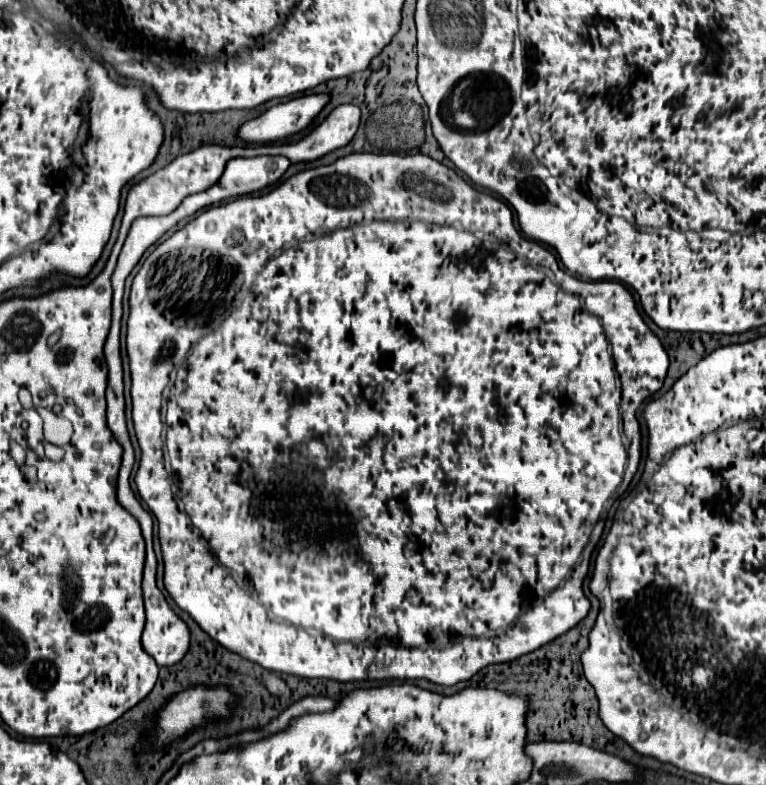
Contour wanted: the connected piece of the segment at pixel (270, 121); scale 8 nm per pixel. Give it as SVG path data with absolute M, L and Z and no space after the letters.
M304 95L270 107L260 117L244 123L238 135L250 143L278 141L308 127L328 103L326 95Z

